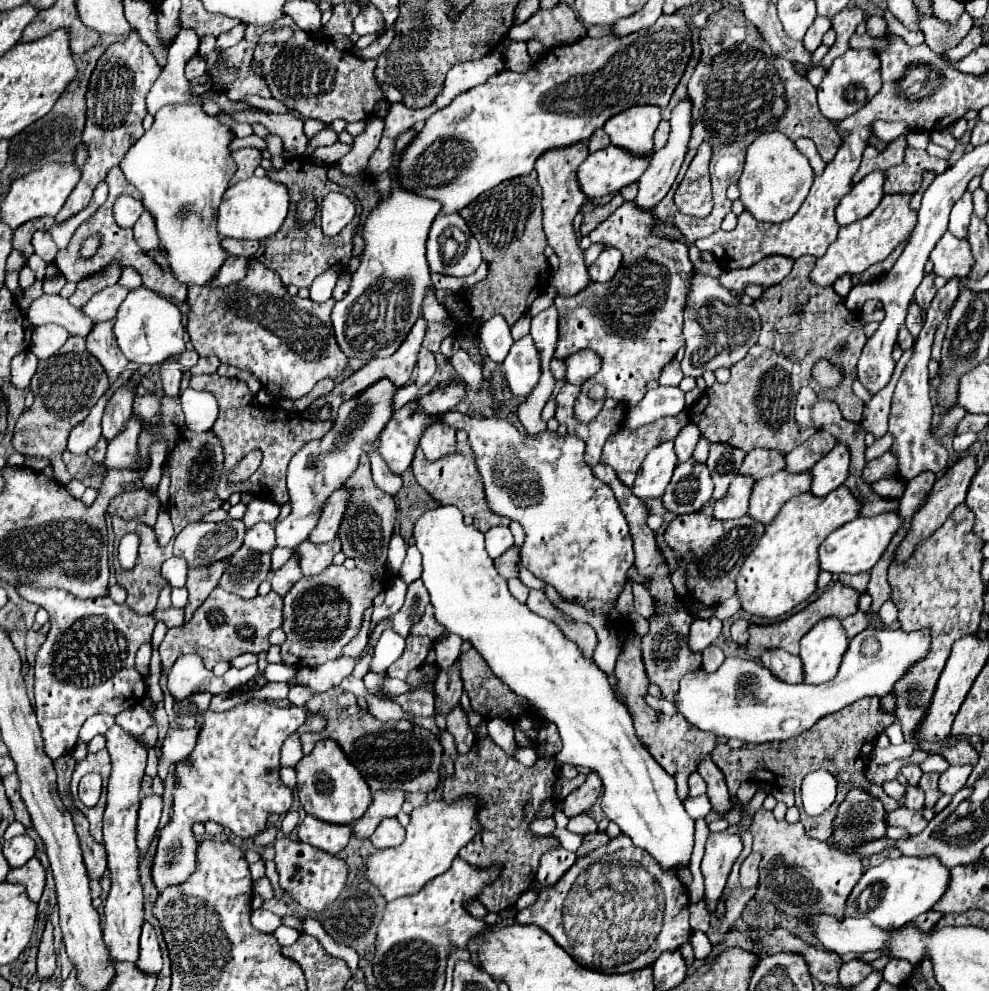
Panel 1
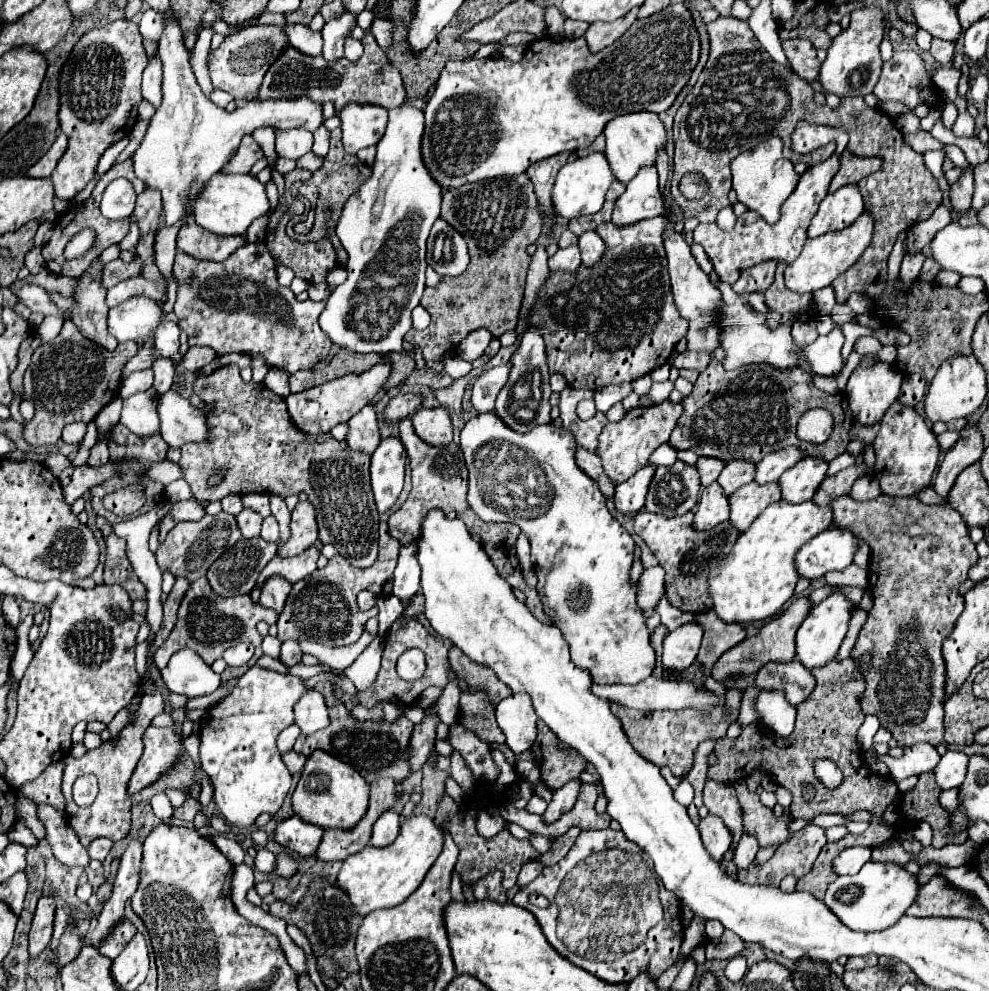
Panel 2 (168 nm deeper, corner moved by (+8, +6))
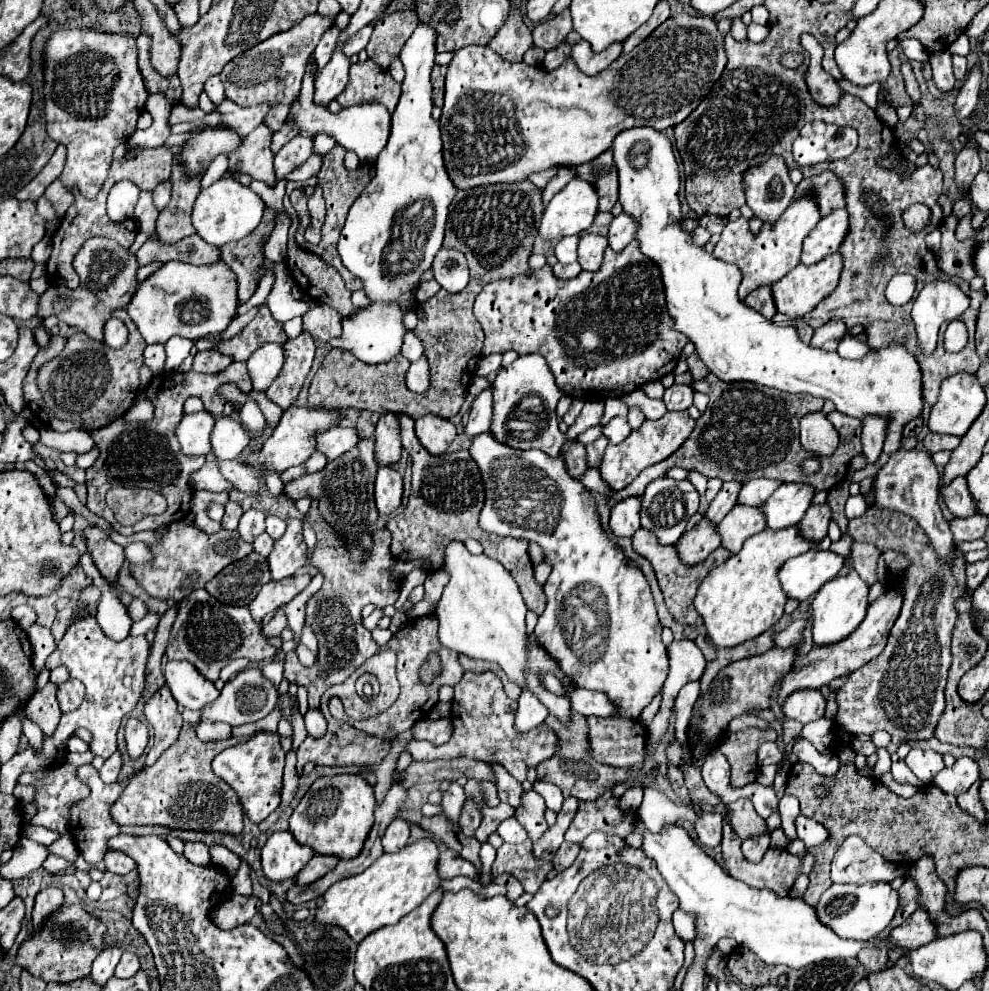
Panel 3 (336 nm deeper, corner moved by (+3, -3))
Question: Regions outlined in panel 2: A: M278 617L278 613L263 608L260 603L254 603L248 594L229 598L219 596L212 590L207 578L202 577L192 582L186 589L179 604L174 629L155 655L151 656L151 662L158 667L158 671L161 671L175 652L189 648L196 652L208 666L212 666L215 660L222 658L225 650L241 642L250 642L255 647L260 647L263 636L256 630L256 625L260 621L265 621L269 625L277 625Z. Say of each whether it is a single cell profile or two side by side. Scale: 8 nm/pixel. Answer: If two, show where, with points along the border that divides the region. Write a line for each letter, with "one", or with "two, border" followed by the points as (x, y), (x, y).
A: one

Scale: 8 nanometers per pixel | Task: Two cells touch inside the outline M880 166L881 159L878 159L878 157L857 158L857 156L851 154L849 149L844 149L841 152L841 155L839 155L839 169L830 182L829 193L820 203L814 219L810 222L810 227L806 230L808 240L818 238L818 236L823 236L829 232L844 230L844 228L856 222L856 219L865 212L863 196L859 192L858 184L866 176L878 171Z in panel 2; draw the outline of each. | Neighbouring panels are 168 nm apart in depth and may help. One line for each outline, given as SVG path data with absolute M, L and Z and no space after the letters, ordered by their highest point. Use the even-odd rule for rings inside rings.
M844 149L839 155L839 169L830 182L829 193L850 184L859 184L866 176L878 171L881 159L878 157L857 158L849 149Z
M850 184L837 192L828 193L806 230L807 239L844 230L854 224L863 212L863 196L859 192L858 184Z

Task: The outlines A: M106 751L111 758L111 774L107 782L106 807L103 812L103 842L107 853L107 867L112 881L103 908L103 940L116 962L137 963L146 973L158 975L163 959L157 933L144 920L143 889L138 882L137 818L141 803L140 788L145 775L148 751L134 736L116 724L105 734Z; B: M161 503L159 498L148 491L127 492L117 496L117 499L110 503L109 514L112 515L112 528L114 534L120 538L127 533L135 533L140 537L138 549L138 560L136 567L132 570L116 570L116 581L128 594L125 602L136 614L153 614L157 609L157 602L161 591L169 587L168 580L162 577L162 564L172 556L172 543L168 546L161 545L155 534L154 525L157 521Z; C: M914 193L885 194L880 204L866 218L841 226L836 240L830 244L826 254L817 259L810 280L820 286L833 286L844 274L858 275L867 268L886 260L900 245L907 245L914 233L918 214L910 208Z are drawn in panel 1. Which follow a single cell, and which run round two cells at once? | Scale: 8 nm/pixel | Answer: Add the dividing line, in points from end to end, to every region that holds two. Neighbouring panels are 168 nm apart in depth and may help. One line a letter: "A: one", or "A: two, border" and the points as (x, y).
A: two, border (144, 921), (138, 940), (139, 954), (137, 962)
B: two, border (112, 515), (116, 514), (126, 519), (136, 519), (152, 527)
C: one

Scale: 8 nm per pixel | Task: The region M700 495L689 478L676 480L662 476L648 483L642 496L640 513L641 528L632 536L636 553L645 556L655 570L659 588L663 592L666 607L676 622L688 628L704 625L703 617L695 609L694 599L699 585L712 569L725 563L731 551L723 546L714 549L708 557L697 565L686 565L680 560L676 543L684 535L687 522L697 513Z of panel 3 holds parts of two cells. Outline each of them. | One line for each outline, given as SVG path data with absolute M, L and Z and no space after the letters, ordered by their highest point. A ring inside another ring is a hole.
M662 476L648 483L642 496L641 526L652 531L660 545L674 545L684 535L687 522L697 513L700 495L689 478L676 480Z
M643 526L633 534L632 543L636 553L645 556L655 570L655 576L657 577L659 588L663 592L666 607L674 620L688 628L695 626L701 627L704 625L703 617L700 616L700 613L695 609L695 595L703 579L709 575L712 569L725 563L725 561L731 557L731 551L723 546L719 546L717 549L714 549L708 557L704 558L704 561L691 566L684 564L683 561L680 560L676 544L660 545L657 536Z

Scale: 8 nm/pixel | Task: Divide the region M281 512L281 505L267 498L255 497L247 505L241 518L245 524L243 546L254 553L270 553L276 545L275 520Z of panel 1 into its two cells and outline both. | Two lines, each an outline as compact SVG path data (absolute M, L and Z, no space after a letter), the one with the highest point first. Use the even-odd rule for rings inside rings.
M255 497L248 503L246 512L241 520L245 524L246 529L252 528L252 526L260 522L271 522L274 524L280 512L281 505L267 498Z
M260 522L246 529L243 546L254 553L270 553L276 545L275 525L271 522Z

